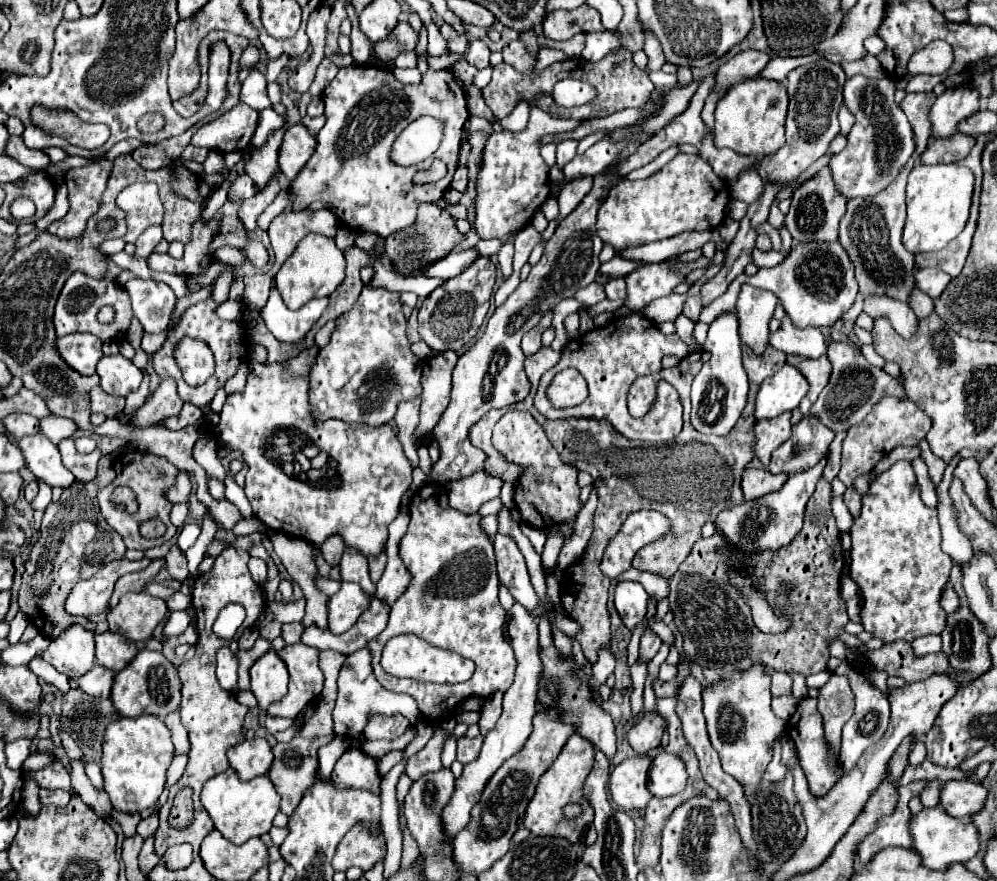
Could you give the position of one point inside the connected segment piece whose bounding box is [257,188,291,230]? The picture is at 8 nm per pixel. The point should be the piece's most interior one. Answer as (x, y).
(283, 201)

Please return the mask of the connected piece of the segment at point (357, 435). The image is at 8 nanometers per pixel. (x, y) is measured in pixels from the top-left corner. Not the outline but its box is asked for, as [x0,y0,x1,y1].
[207,344,411,558]

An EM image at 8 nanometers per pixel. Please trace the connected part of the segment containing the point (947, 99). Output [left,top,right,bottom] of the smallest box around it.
[929,86,979,138]

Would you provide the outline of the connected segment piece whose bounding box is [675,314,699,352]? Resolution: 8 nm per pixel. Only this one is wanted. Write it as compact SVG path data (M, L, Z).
M679 316L677 320L675 320L675 326L677 326L677 336L687 344L687 348L689 348L689 352L691 350L699 350L699 344L697 344L697 340L693 338L693 328L695 328L695 324L691 322L691 320L687 320L687 316Z

